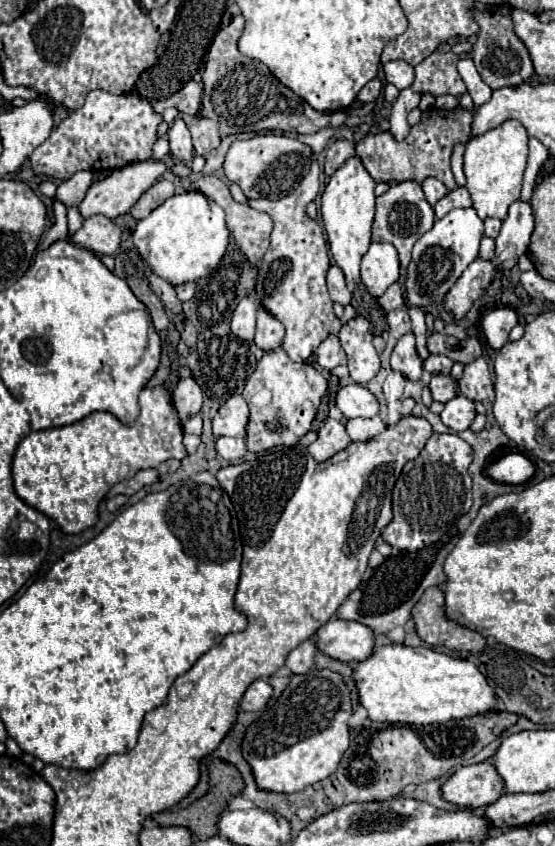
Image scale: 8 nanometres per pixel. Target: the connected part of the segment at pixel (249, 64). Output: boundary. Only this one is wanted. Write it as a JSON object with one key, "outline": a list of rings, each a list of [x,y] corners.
{"outline":[[[237,15],[223,27],[209,49],[203,73],[203,103],[201,115],[219,121],[221,137],[245,131],[295,131],[295,133],[317,133],[329,126],[328,112],[315,111],[289,87],[285,87],[261,61],[245,57],[237,49],[237,39],[243,31],[243,17]]]}

